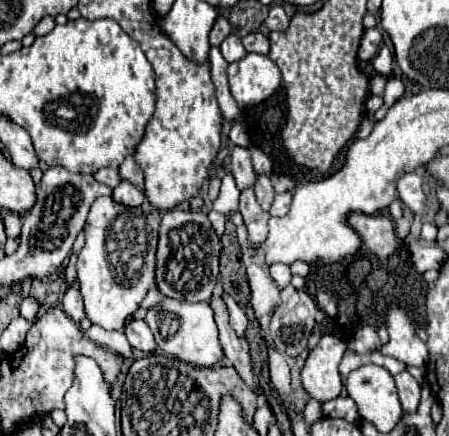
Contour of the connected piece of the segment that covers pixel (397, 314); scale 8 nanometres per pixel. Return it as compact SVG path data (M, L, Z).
M391 308L387 330L389 330L389 342L381 348L383 354L401 360L407 366L425 366L429 358L427 346L415 334L415 324L407 310Z

